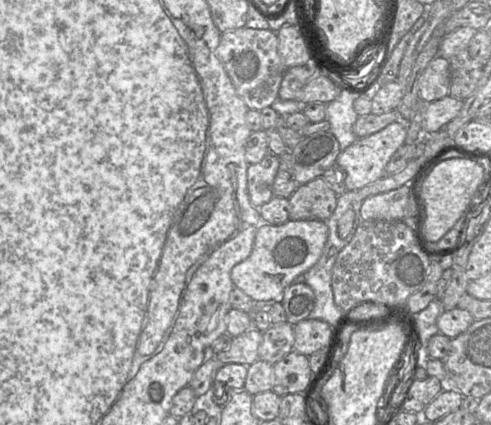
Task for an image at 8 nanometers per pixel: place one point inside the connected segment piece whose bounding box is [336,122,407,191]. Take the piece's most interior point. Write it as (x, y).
(364, 161)

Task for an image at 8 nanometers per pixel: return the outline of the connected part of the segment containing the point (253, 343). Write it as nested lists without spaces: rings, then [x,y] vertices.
[[[251,327],[243,334],[233,337],[230,347],[215,356],[222,364],[240,363],[251,365],[259,358],[259,346],[263,340],[263,332]]]

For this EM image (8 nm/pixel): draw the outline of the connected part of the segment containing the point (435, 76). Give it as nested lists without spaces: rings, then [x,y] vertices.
[[[437,55],[424,69],[419,79],[419,98],[424,103],[442,99],[449,95],[449,60]]]

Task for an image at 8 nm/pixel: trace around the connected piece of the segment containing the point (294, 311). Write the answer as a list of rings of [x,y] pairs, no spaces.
[[[296,280],[280,298],[287,315],[287,322],[292,325],[307,319],[315,306],[315,293],[303,280]]]

